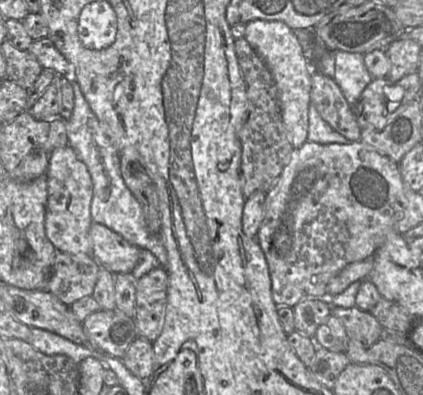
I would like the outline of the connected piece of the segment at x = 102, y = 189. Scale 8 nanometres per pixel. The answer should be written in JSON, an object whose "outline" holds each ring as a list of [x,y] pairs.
{"outline":[[[71,80],[74,89],[74,108],[66,122],[68,146],[88,168],[93,183],[91,217],[94,223],[107,226],[141,250],[149,250],[158,259],[159,265],[166,268],[167,253],[159,235],[150,233],[147,228],[143,208],[126,186],[121,172],[119,152],[106,129],[100,124],[81,92],[79,84]]]}

